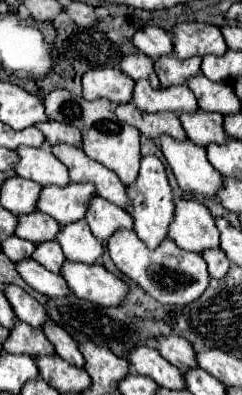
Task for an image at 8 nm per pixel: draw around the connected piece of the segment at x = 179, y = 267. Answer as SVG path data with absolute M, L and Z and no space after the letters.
M118 230L108 240L108 252L112 262L124 276L146 290L148 296L168 306L184 306L194 302L198 296L202 296L210 282L204 258L198 252L182 252L182 248L178 248L170 238L166 238L158 248L150 250L146 248L146 244L142 244L142 240L138 240L132 230Z

